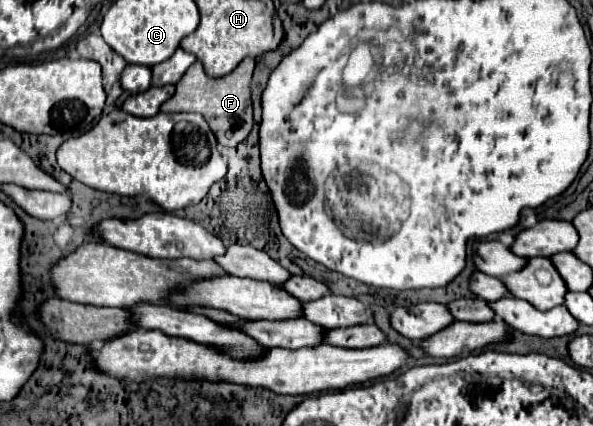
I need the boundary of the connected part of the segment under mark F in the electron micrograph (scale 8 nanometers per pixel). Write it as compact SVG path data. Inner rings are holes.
M245 58L231 74L223 78L209 78L203 72L203 66L199 62L185 72L185 76L177 82L175 94L161 106L161 112L197 112L201 114L209 128L213 130L215 138L223 146L237 146L247 138L247 134L253 128L253 106L251 106L251 74L255 68L253 58Z

